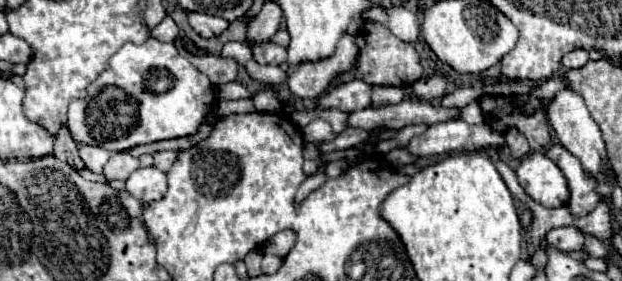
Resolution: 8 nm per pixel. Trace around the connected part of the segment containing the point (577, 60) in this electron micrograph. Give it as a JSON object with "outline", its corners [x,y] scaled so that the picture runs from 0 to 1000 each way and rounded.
{"outline":[[[926,171],[920,185],[913,185],[904,214],[904,235],[907,242],[936,242],[939,228],[945,221],[945,178],[936,178],[936,171]]]}

